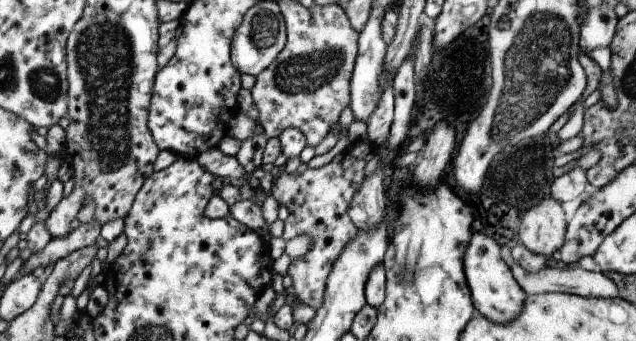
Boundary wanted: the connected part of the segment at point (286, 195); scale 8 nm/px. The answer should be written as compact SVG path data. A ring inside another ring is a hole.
M363 141L350 144L339 155L335 155L330 162L315 169L307 168L303 172L284 173L277 177L268 194L282 206L285 206L288 216L283 220L283 233L281 237L284 241L298 235L306 235L311 238L310 250L298 260L291 260L287 267L287 274L292 278L294 294L302 305L309 306L316 310L320 308L327 274L332 268L332 263L340 256L344 247L357 235L357 227L352 224L347 215L353 194L360 188L364 179L364 165L374 155L376 148L369 142Z

